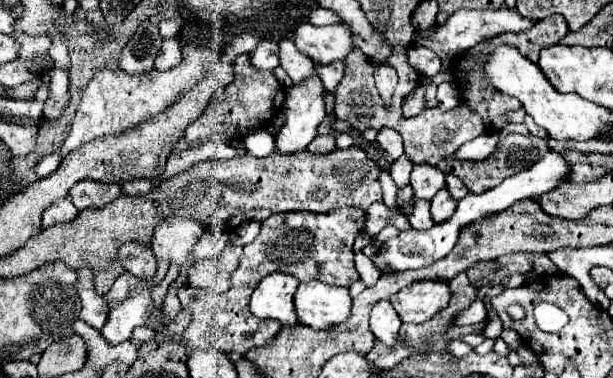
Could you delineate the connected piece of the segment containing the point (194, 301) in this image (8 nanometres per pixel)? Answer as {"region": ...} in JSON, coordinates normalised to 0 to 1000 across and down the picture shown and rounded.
{"region":[[[543,553],[533,563],[478,558],[432,579],[423,627],[396,653],[390,712],[377,733],[377,765],[367,775],[344,775],[344,765],[315,765],[305,754],[289,765],[292,796],[315,828],[308,865],[299,876],[299,907],[312,923],[361,923],[367,934],[403,934],[413,918],[432,913],[458,870],[458,854],[426,849],[406,823],[413,765],[442,717],[465,712],[468,701],[467,722],[478,728],[488,749],[527,738],[537,754],[569,759],[582,738],[576,706],[576,638],[592,611],[592,579],[595,563],[589,553]]]}

